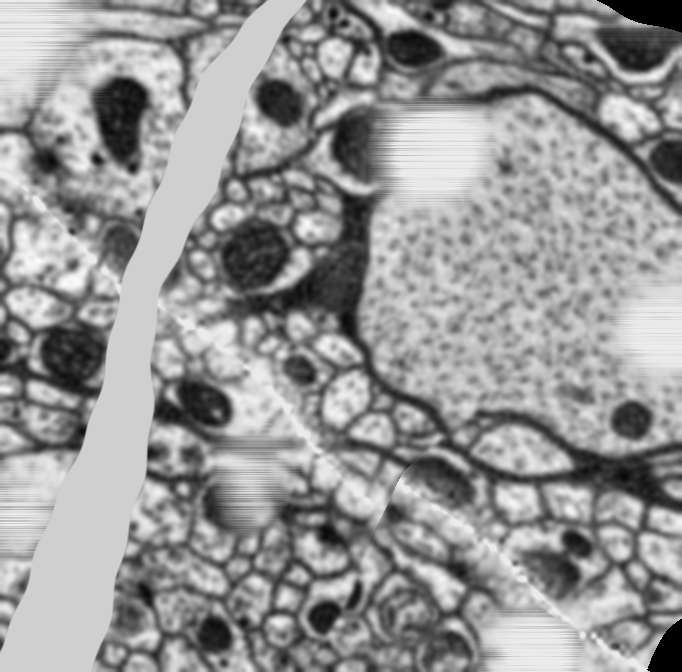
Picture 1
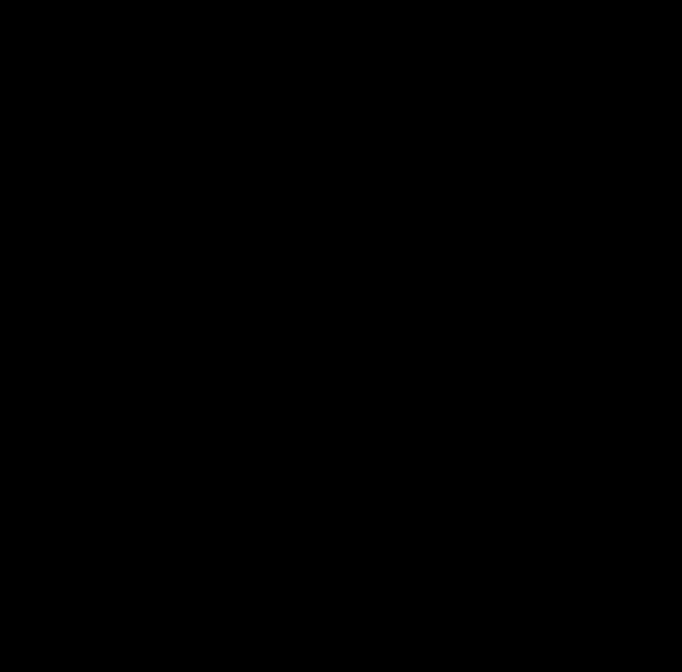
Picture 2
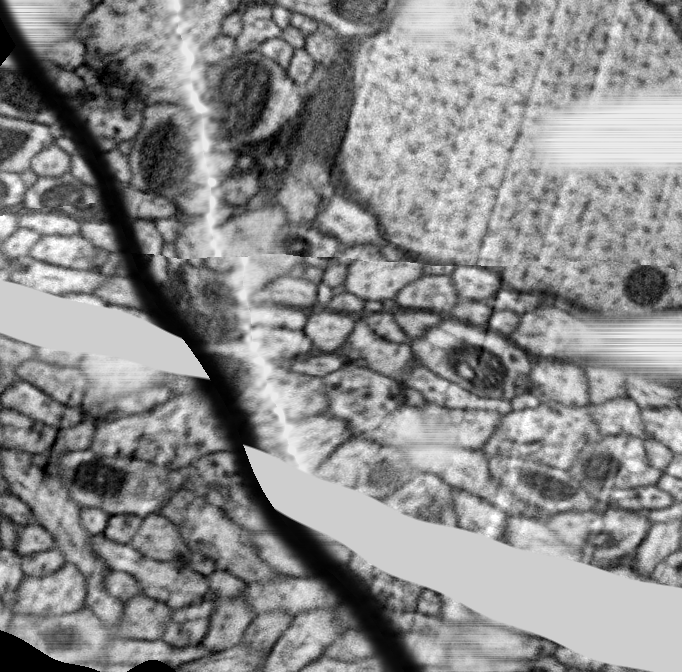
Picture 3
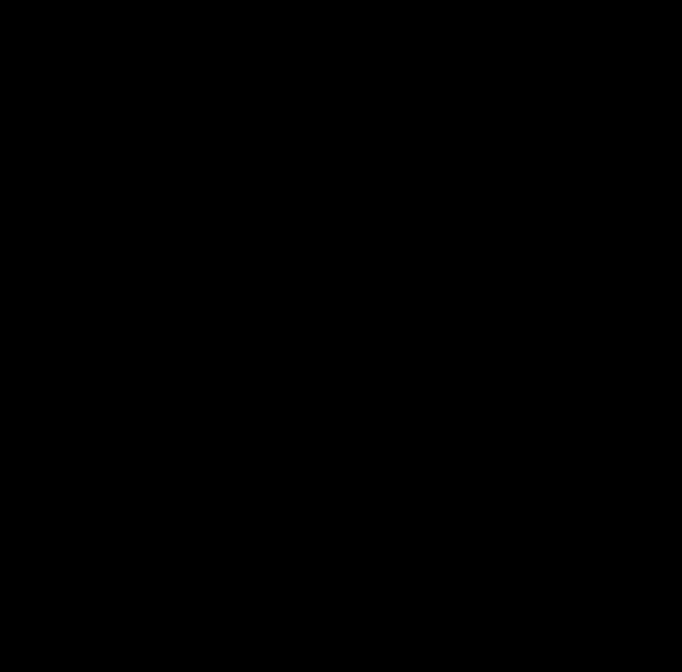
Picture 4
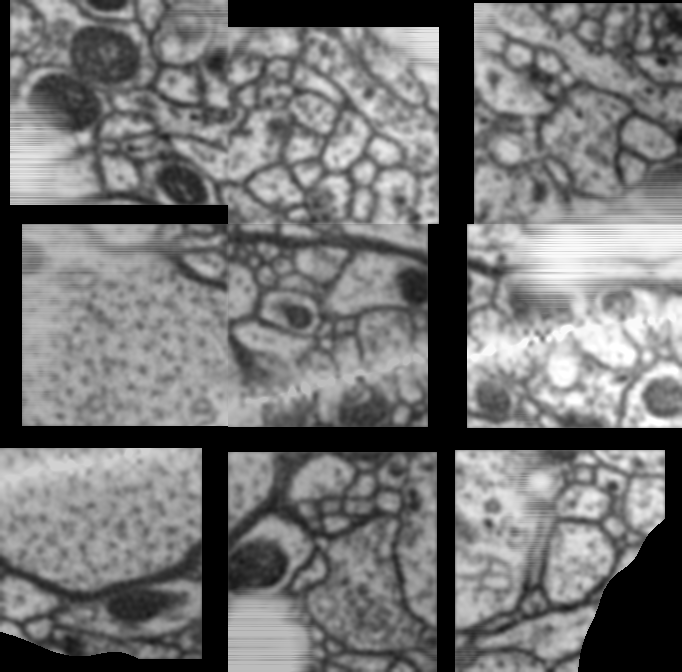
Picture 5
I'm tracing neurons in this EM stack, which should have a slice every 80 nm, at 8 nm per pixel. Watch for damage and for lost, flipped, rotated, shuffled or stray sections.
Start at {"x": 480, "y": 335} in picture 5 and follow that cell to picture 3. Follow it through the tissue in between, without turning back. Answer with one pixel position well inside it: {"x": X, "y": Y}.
{"x": 150, "y": 245}

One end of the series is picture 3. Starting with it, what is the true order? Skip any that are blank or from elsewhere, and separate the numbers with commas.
3, 1, 5

